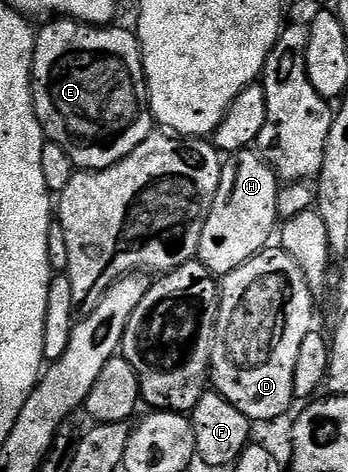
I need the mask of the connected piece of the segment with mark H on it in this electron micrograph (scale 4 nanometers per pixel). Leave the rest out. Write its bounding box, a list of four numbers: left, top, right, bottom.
[198,150,282,278]

